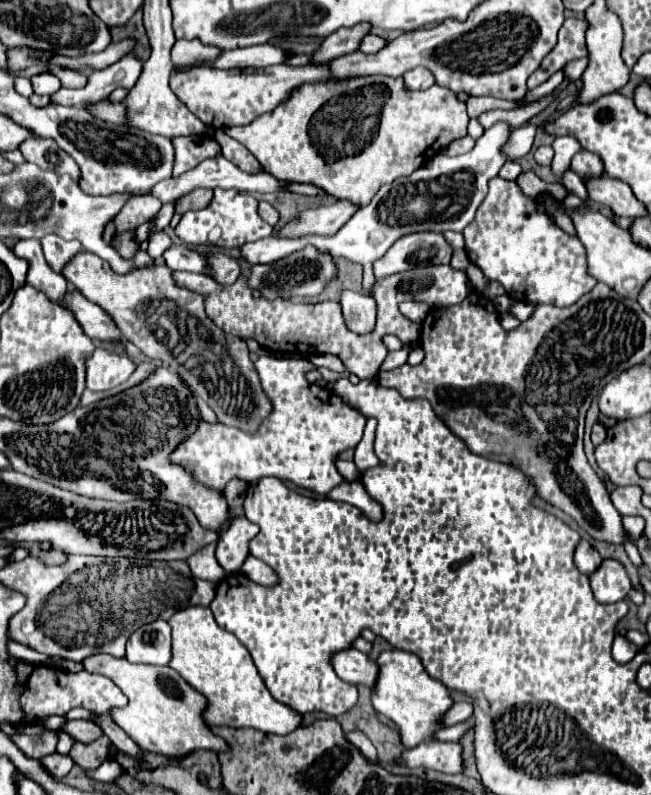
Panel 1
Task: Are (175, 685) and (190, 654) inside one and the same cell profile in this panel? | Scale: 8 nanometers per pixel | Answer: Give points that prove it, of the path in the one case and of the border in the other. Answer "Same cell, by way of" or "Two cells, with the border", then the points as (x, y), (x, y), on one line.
Two cells, with the border (169, 665), (206, 698), (207, 707), (202, 717), (210, 727)

